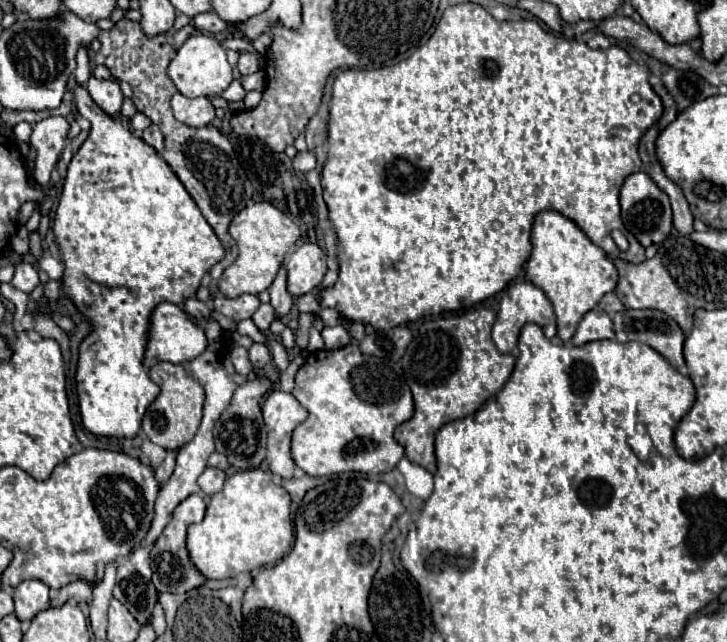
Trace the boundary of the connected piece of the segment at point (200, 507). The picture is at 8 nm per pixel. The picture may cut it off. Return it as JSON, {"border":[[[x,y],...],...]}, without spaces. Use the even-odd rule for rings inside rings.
{"border":[[[192,494],[188,496],[186,500],[182,500],[174,514],[172,514],[172,520],[170,524],[164,528],[164,532],[160,534],[160,538],[154,542],[152,550],[150,550],[150,562],[152,562],[152,582],[156,586],[156,590],[162,594],[162,592],[172,592],[172,594],[184,594],[192,588],[198,588],[204,584],[204,576],[192,566],[190,562],[190,556],[188,556],[188,550],[186,550],[186,530],[190,524],[194,522],[202,522],[204,518],[204,512],[206,512],[206,504],[202,500],[200,494]]]}

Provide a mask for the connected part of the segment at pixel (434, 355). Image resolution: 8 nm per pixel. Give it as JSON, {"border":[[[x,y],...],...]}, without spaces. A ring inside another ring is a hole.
{"border":[[[472,308],[472,310],[466,310],[462,314],[450,314],[450,316],[426,320],[414,330],[414,340],[410,342],[410,346],[402,358],[406,382],[408,382],[412,396],[414,396],[414,416],[408,422],[398,426],[398,430],[394,432],[394,438],[398,444],[404,446],[406,458],[410,462],[430,470],[430,474],[436,472],[436,456],[434,456],[436,432],[446,422],[466,418],[466,416],[478,412],[484,406],[484,402],[506,384],[506,380],[510,378],[510,374],[514,370],[514,356],[500,354],[496,350],[496,346],[492,344],[490,332],[492,332],[494,320],[496,320],[496,314],[488,308]]]}

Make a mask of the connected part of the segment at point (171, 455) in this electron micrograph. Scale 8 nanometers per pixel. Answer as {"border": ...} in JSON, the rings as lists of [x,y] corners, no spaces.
{"border":[[[168,452],[168,456],[166,456],[166,460],[162,462],[162,466],[156,470],[156,480],[158,480],[160,486],[162,486],[162,484],[168,480],[168,476],[174,472],[174,464],[176,464],[176,452]]]}

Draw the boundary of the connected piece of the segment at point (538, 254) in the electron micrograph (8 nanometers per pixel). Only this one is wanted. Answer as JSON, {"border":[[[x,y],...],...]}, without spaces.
{"border":[[[554,210],[536,214],[530,240],[532,252],[526,262],[526,276],[552,302],[558,320],[558,336],[566,344],[574,336],[582,316],[588,310],[594,310],[600,298],[616,288],[616,266],[606,258],[606,252],[592,244],[590,238],[570,218]]]}

